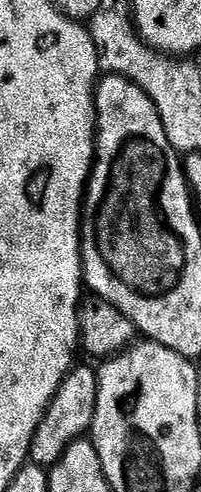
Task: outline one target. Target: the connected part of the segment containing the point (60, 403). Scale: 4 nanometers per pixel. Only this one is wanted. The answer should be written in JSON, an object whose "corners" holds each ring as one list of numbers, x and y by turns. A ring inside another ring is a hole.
{"corners":[[79,364,68,372,65,380,57,388,57,392,33,436,30,461,34,465,44,468,57,465,68,446,80,441,90,431,97,408,98,387,99,375,94,365,91,367]]}

